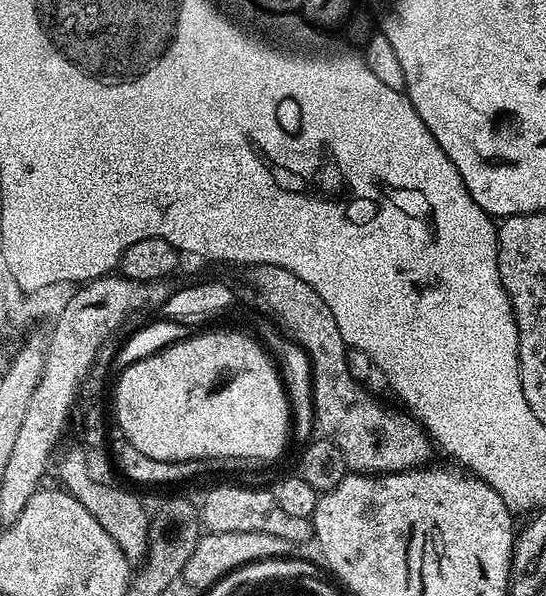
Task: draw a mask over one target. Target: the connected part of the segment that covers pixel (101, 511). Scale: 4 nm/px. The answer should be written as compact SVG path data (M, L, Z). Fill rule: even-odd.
M68 449L59 460L57 457L56 468L57 464L58 480L62 483L59 485L74 496L76 502L80 502L80 506L84 506L84 510L88 510L88 514L92 514L92 518L96 518L96 522L100 522L100 526L104 526L108 538L112 538L112 542L116 542L116 546L120 546L127 565L141 565L149 548L151 513L146 513L145 506L129 492L129 490L131 491L129 487L126 487L127 489L113 488L112 485L97 480L90 473L90 464L80 449Z

